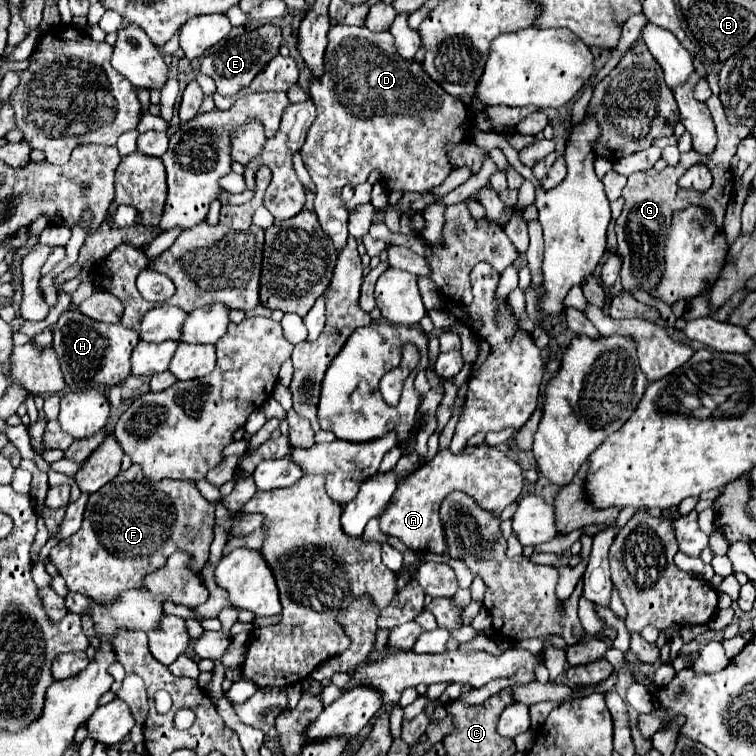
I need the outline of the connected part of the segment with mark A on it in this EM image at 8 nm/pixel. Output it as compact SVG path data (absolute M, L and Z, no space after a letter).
M481 444L481 448L465 448L459 454L447 450L439 450L439 454L425 462L421 468L411 472L393 494L387 510L381 514L381 530L385 534L397 536L407 548L420 552L442 554L446 551L444 530L439 520L439 506L449 492L461 490L471 494L485 510L493 514L501 514L503 508L517 500L523 488L523 476L519 464L499 452L497 448L489 448Z

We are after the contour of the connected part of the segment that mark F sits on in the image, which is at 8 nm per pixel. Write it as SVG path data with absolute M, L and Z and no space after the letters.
M137 464L119 472L105 488L89 496L83 524L69 540L59 542L51 560L71 592L81 592L99 602L111 602L119 592L135 588L141 578L161 568L175 550L193 552L193 570L201 570L213 542L215 504L207 502L195 482L159 480L149 482L165 496L145 496L145 476Z

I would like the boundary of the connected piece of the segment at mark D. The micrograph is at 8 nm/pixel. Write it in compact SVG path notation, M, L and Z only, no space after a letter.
M335 24L329 28L329 44L327 44L327 50L325 50L325 70L319 78L311 78L311 84L309 84L309 94L311 94L311 100L317 108L317 118L313 122L313 126L309 128L309 134L307 134L307 140L301 148L301 156L303 156L303 162L305 162L305 168L311 176L311 180L315 182L315 212L319 216L319 222L323 226L323 230L331 236L333 244L337 250L341 250L341 246L345 244L349 232L347 232L347 218L349 218L349 212L347 208L341 206L341 188L349 182L349 184L359 184L359 182L365 182L367 176L373 172L373 170L379 170L381 172L381 178L383 178L383 186L389 190L389 192L431 192L433 188L441 186L443 180L449 176L453 164L449 162L449 152L447 148L449 146L457 146L461 144L463 140L469 138L471 134L471 114L467 110L467 106L461 102L461 98L455 98L455 96L449 96L445 94L445 90L433 82L433 78L429 78L429 74L421 68L421 62L415 62L415 60L405 60L401 56L397 56L397 50L395 50L395 44L393 44L393 36L389 32L371 32L367 30L365 26L347 26L347 24Z

